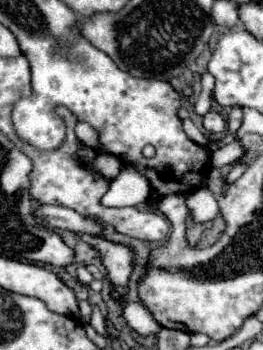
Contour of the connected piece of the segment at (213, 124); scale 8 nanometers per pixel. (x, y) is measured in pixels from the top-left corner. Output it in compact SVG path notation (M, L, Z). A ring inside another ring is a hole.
M210 111L210 113L204 115L202 125L204 125L204 129L206 129L210 135L220 135L220 133L224 131L224 127L226 127L226 121L224 121L224 117L222 117L220 113Z

